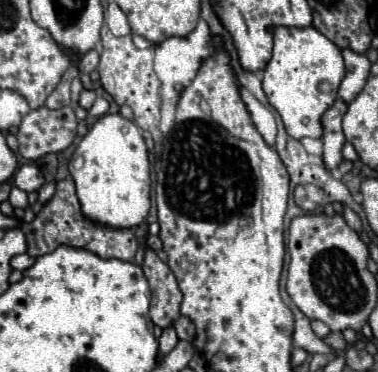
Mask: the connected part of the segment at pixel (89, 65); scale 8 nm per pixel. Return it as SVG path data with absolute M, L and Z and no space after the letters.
M93 49L93 51L89 51L89 53L85 53L83 57L81 57L81 61L79 61L79 71L81 73L93 73L95 69L97 69L97 65L99 65L99 53Z

